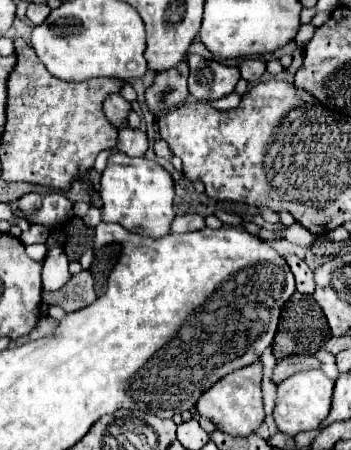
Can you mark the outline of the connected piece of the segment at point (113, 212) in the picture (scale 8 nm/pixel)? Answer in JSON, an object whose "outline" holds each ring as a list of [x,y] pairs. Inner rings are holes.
{"outline":[[[117,151],[109,156],[100,184],[104,222],[118,222],[130,232],[154,238],[166,236],[170,232],[170,222],[176,216],[172,208],[174,182],[172,176],[160,164],[145,157],[129,157]]]}

